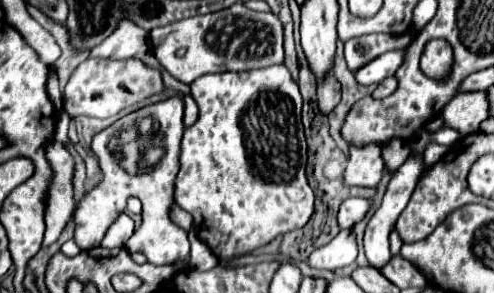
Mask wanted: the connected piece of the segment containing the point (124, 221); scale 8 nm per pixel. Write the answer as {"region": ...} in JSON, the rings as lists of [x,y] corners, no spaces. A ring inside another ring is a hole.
{"region":[[[121,213],[115,223],[107,229],[103,241],[101,241],[101,247],[107,247],[107,249],[115,249],[115,247],[123,247],[125,241],[133,235],[133,219],[127,215],[127,213]]]}

